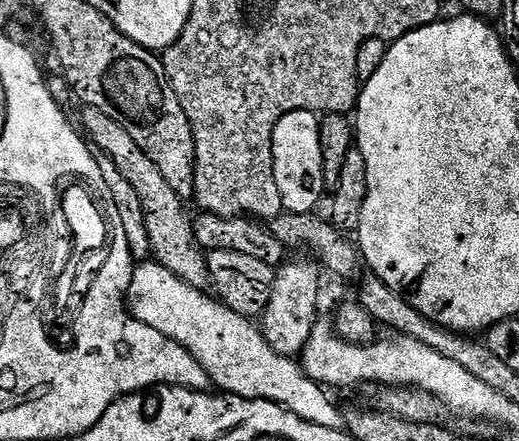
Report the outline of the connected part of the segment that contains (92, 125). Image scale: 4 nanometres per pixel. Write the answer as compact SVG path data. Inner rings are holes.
M85 108L83 114L83 132L91 141L92 147L100 155L111 158L115 166L119 166L119 174L123 174L123 178L127 178L127 182L135 186L135 194L139 194L139 202L143 202L143 219L147 222L147 238L151 238L152 259L171 270L171 274L175 274L191 287L208 289L209 258L205 249L197 244L193 233L194 217L185 213L186 201L181 200L179 194L175 194L175 190L171 190L167 178L159 174L159 166L155 166L155 162L151 162L151 158L147 158L143 150L139 150L135 138L131 138L131 134L127 134L127 130L123 130L123 126L115 122L115 118L107 118L103 110L94 108Z

